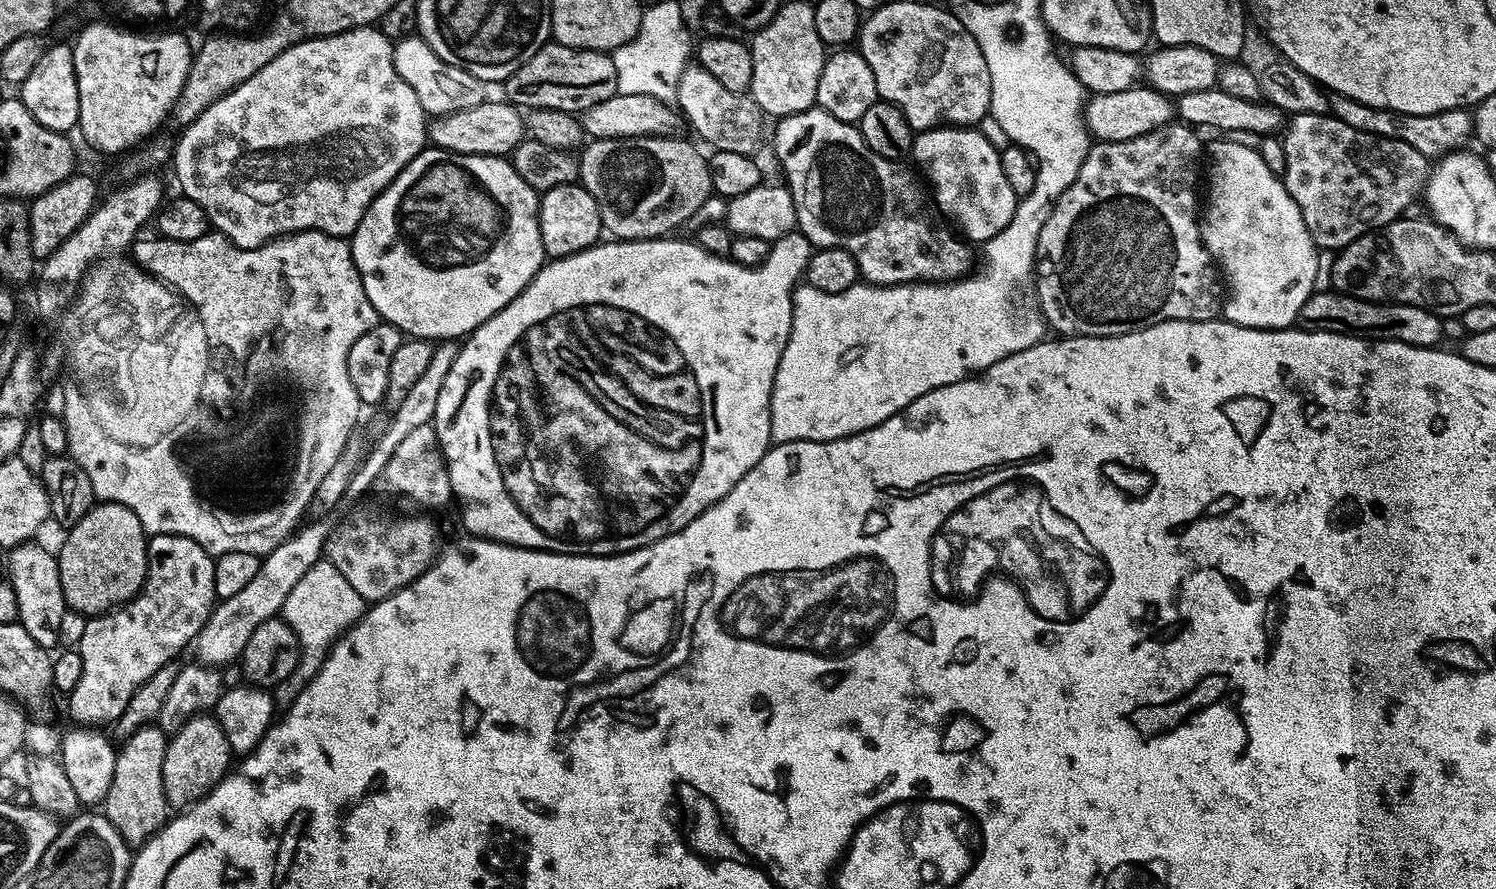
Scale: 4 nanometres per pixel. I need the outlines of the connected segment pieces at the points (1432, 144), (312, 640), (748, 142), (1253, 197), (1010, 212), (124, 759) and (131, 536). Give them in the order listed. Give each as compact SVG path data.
M1336 94L1331 97L1330 112L1342 122L1346 122L1346 126L1354 126L1354 130L1378 134L1391 140L1401 140L1414 146L1414 150L1418 150L1418 154L1429 158L1443 158L1451 155L1452 152L1467 149L1469 147L1468 139L1471 141L1474 136L1473 113L1463 108L1451 108L1438 114L1402 116L1399 112L1371 108L1354 98Z
M321 558L317 563L302 575L298 584L290 591L282 609L282 619L294 630L294 634L300 640L301 649L316 652L319 648L327 649L338 637L342 636L366 611L366 601L338 574L338 570L332 565L331 560Z
M699 63L687 65L678 82L676 104L684 111L686 119L692 123L692 128L716 150L734 150L734 154L752 156L760 144L760 135L764 132L765 117L760 107L753 102L751 95L737 94L726 90L714 74L701 68Z
M1236 138L1216 139L1220 140L1216 140L1212 144L1212 201L1208 204L1208 224L1207 220L1201 223L1200 236L1203 238L1204 244L1208 247L1208 253L1211 254L1213 261L1218 265L1219 271L1226 281L1226 299L1222 304L1223 319L1243 328L1267 328L1269 330L1291 328L1300 320L1302 306L1310 299L1313 293L1312 287L1314 286L1318 253L1317 246L1312 241L1310 230L1302 218L1302 210L1298 206L1298 202L1294 202L1294 198L1288 193L1288 187L1284 185L1283 179L1277 173L1272 172L1270 166L1266 166L1266 162L1262 162L1259 151L1253 145L1251 148L1248 144L1239 144L1236 141L1239 139Z
M941 126L915 133L911 159L916 159L915 167L928 175L935 207L957 229L960 227L969 241L994 238L1016 213L1018 197L1010 190L1006 174L1002 174L1000 154L1001 149L990 146L983 134L972 126Z
M158 726L139 728L119 745L114 779L102 801L102 815L122 834L130 846L144 844L170 819L170 805L162 786L162 762L166 758L169 737Z
M96 502L77 524L67 529L67 532L68 537L65 538L60 552L58 551L56 565L60 571L64 603L69 609L91 618L128 603L140 593L140 587L148 577L149 537L134 510L130 510L125 504Z

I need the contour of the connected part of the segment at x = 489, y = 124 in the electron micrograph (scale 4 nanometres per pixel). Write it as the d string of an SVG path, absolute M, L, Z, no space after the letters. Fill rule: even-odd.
M485 102L470 110L458 110L449 116L435 117L428 130L428 140L435 147L463 156L507 157L525 136L523 115L507 102L501 104Z

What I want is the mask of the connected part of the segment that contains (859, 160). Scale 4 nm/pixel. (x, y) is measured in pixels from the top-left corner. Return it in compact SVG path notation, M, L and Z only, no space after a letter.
M819 106L807 108L805 112L799 112L793 116L779 117L779 119L775 121L775 124L776 156L780 159L781 166L784 167L784 176L788 179L788 181L786 181L786 187L788 191L792 193L792 197L794 198L796 228L801 237L808 241L809 245L815 246L816 248L841 248L842 250L846 250L853 256L853 258L855 258L861 277L863 277L863 279L869 284L943 282L946 280L957 279L969 271L967 248L969 245L965 243L963 239L960 239L960 241L955 240L955 238L952 237L953 229L938 215L937 209L934 207L933 201L930 199L925 185L923 183L920 185L919 182L916 181L917 173L913 171L911 167L909 167L910 169L903 168L905 166L903 163L895 160L887 160L878 154L874 154L874 150L870 150L866 146L866 142L862 138L862 134L856 124L842 122L838 118L834 118L834 114L824 111L824 109Z

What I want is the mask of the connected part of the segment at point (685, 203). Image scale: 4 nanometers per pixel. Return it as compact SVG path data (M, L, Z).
M619 136L616 140L593 140L589 139L583 145L582 151L579 153L578 159L580 162L580 179L579 183L584 185L586 191L594 198L594 202L598 202L598 210L600 211L600 222L603 231L609 237L617 240L655 240L657 238L667 237L675 230L679 224L688 224L691 221L695 211L698 210L708 196L713 195L712 183L710 182L710 170L708 169L708 161L705 153L700 153L694 145L684 140L668 140L663 137L649 136Z

